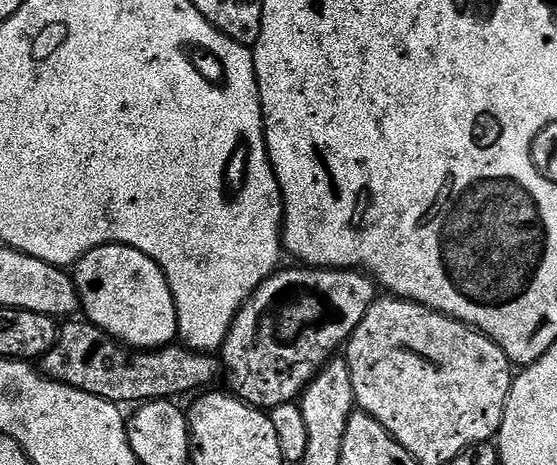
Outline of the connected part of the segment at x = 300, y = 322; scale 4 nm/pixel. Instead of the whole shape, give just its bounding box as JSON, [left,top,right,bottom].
[222,267,378,410]

